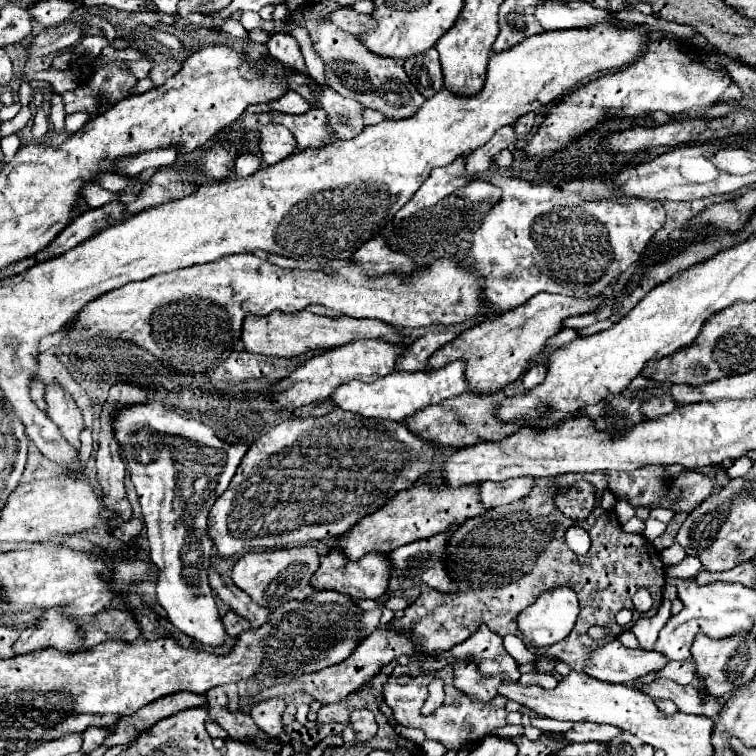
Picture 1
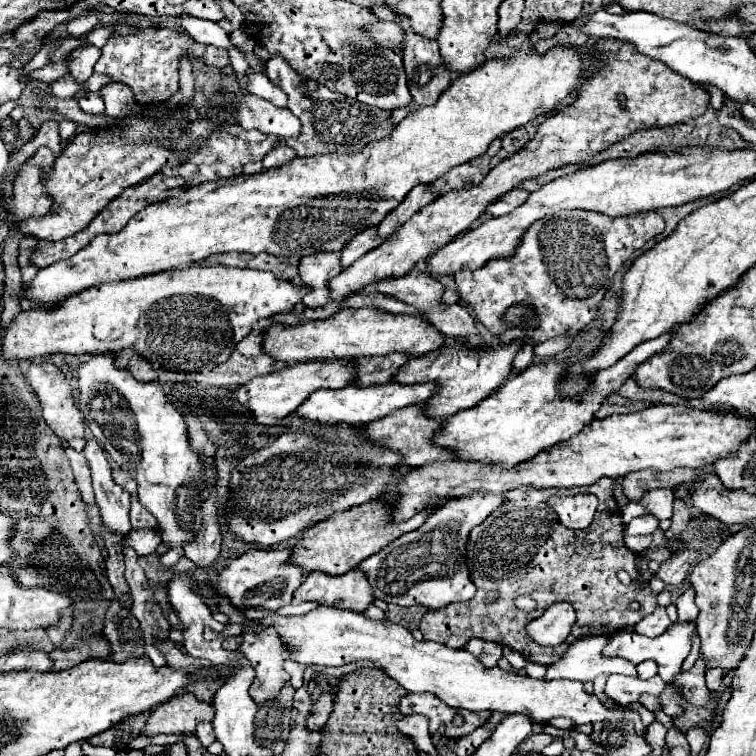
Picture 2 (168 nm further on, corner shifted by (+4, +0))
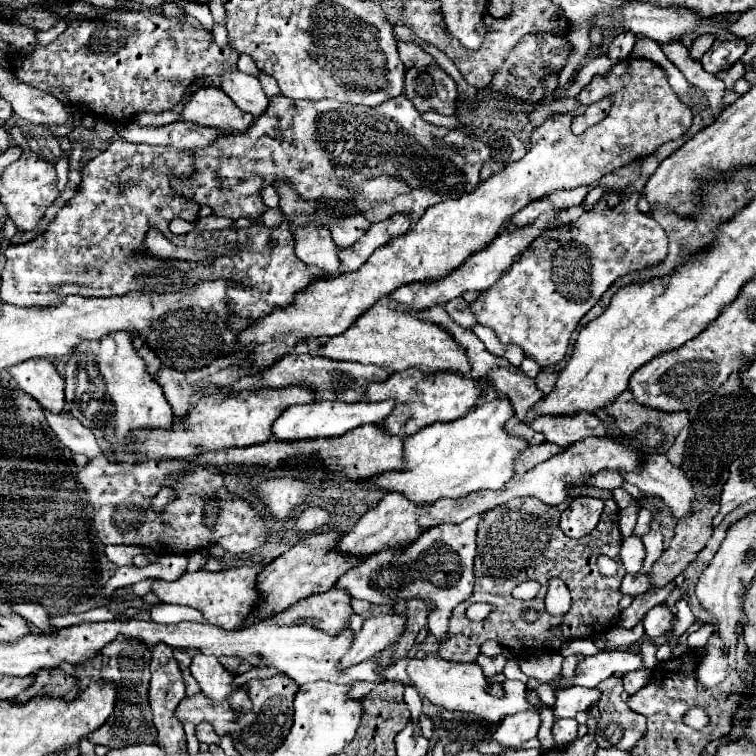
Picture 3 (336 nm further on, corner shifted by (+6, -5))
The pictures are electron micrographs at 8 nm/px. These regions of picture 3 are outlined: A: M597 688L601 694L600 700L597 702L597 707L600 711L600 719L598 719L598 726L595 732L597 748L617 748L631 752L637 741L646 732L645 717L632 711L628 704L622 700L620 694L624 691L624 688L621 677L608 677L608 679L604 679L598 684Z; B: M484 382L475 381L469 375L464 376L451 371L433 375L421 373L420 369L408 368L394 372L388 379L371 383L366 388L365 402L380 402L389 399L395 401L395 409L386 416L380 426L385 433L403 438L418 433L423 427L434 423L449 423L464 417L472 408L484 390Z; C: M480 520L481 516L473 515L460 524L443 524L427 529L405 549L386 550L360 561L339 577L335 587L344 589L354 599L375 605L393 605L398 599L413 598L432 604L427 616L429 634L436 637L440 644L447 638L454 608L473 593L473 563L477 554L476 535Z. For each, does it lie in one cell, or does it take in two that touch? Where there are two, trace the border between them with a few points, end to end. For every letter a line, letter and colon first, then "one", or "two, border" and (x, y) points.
A: one
B: one
C: one

